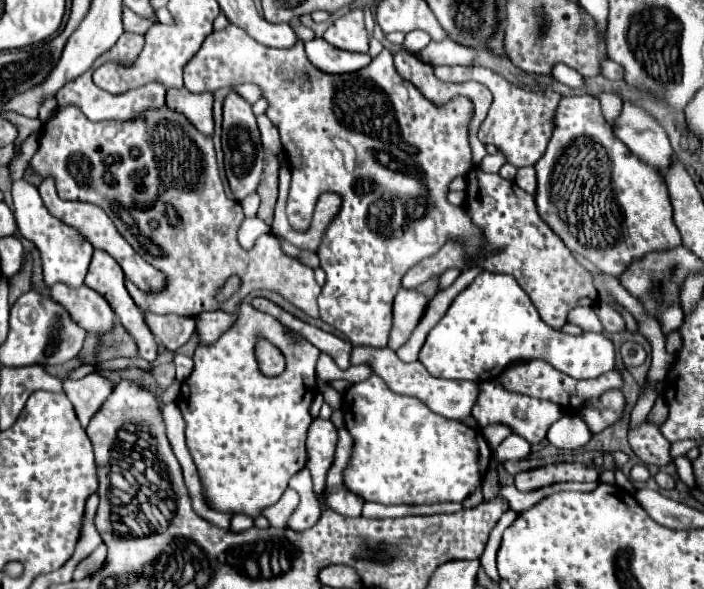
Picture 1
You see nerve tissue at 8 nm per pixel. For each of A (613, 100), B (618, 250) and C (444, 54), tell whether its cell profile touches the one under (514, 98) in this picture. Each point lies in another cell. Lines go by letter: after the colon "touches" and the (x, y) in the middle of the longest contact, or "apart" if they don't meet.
A: apart
B: touches (550, 133)
C: touches (453, 65)

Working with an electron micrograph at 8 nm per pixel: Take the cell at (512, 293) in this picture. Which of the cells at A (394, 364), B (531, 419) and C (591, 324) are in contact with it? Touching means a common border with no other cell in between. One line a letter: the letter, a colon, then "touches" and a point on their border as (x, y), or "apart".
A: touches (443, 378)
B: touches (488, 379)
C: touches (593, 332)

